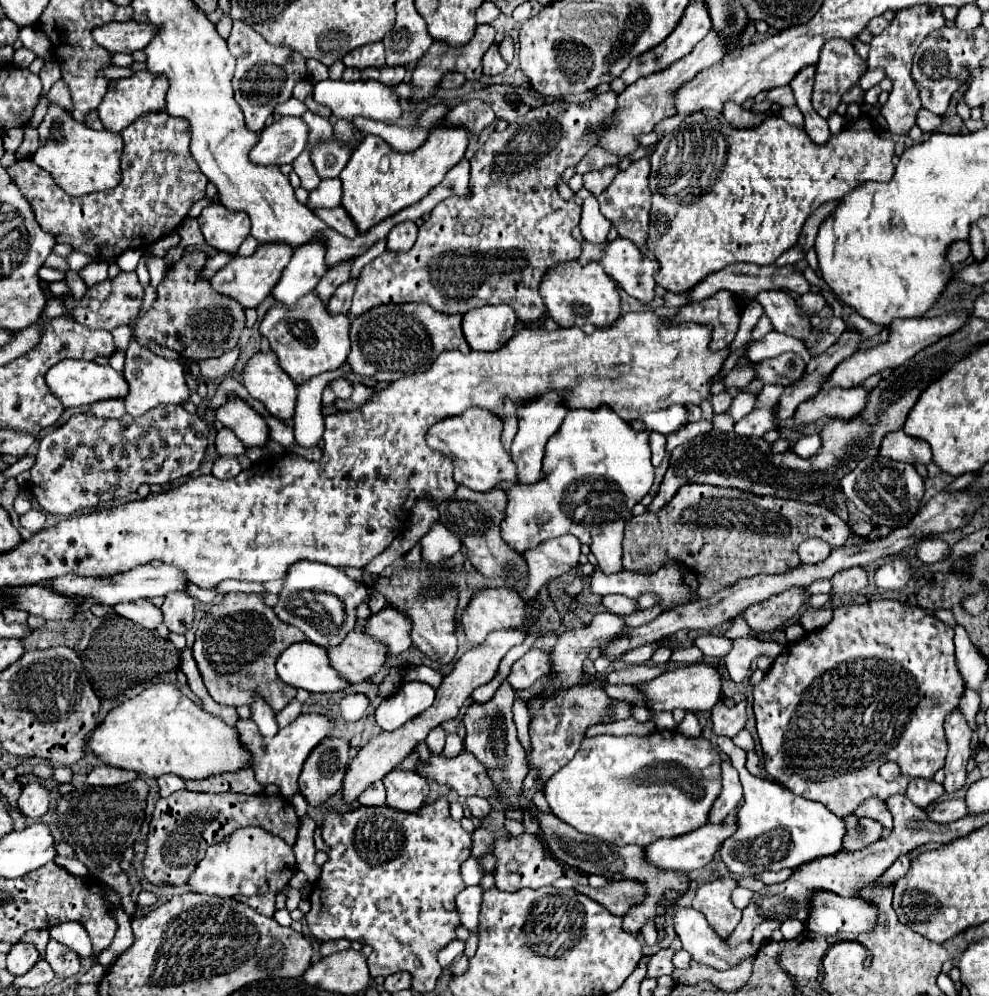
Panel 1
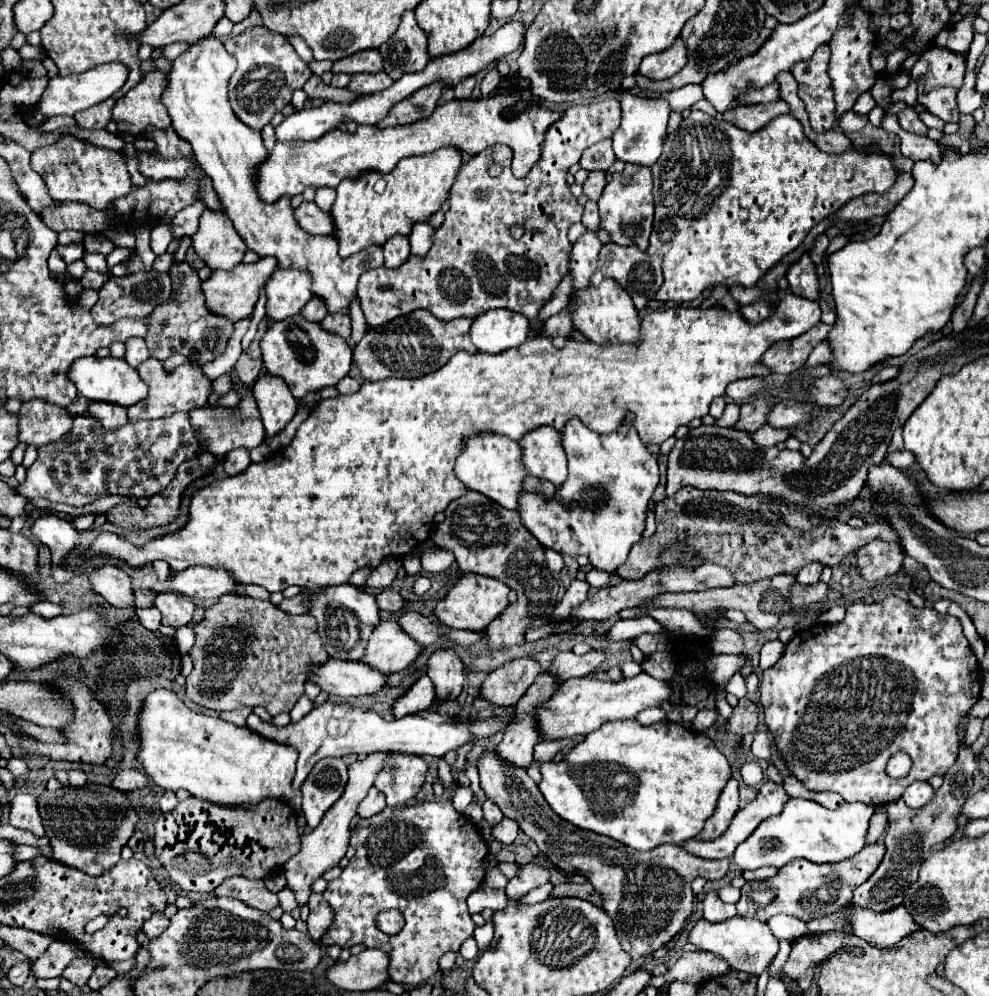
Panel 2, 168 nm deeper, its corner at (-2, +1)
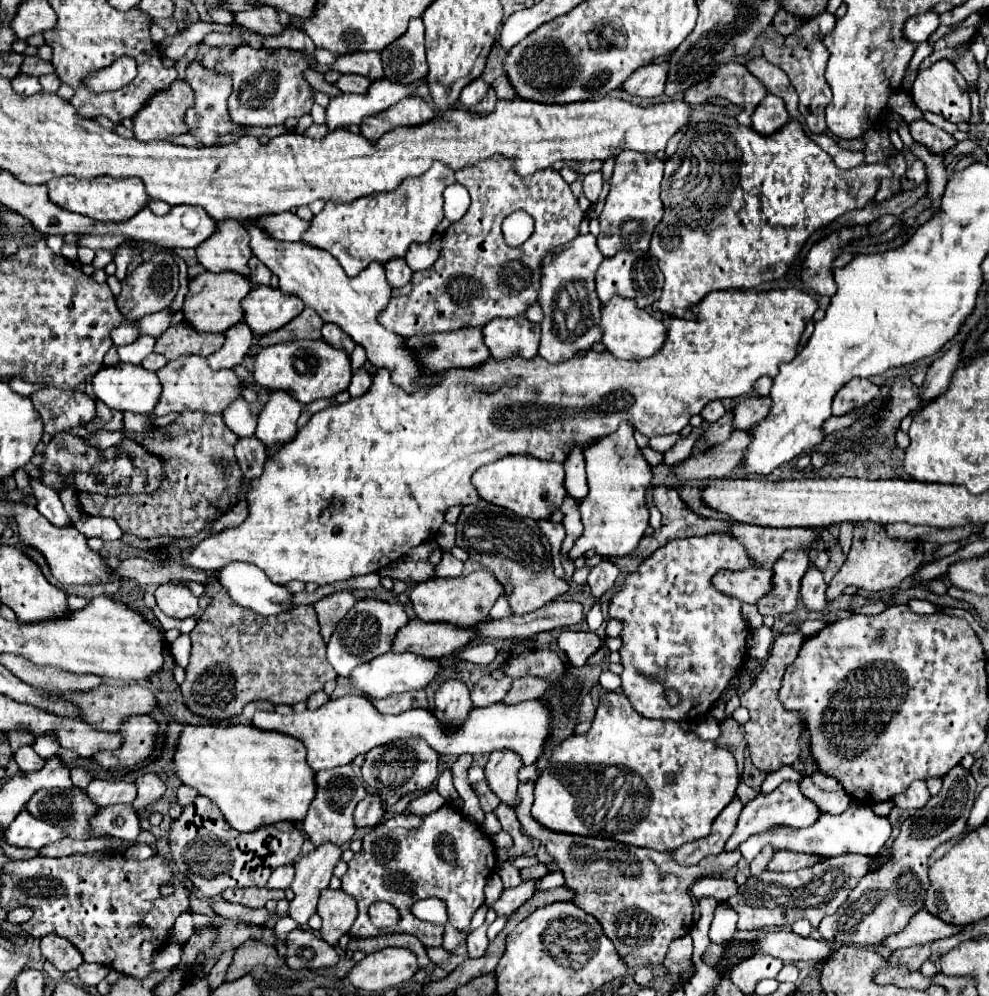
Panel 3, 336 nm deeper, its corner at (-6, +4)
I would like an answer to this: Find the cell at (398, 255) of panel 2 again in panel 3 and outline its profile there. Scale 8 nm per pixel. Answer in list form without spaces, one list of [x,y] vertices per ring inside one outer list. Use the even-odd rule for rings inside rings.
[[[394,257],[384,267],[386,267],[386,279],[392,287],[404,287],[412,277],[412,269],[408,267],[404,257]]]

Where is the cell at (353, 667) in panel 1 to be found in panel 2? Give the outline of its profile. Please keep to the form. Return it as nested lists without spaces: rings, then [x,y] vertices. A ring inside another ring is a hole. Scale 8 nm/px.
[[[384,620],[372,632],[362,660],[384,674],[394,674],[412,666],[422,650],[424,646],[412,640],[396,620]]]

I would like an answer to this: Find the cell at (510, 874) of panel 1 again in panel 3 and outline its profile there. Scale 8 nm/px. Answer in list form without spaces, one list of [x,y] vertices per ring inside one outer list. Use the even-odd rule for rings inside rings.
[[[528,879],[528,881],[522,881],[518,887],[504,891],[500,895],[500,899],[494,903],[496,913],[498,915],[512,915],[522,903],[526,903],[536,893],[538,883],[540,883],[538,879]]]

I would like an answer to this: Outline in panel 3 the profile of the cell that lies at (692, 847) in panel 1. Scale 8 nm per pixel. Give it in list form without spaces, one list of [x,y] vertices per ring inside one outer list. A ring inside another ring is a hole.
[[[782,781],[772,793],[760,793],[760,795],[756,795],[752,801],[748,801],[744,805],[742,815],[738,819],[738,825],[736,825],[736,831],[726,841],[726,851],[738,849],[738,845],[744,843],[750,835],[766,831],[768,827],[774,827],[774,825],[788,825],[788,827],[796,827],[796,829],[808,827],[808,825],[812,825],[816,821],[818,813],[820,813],[820,809],[816,807],[816,803],[812,803],[810,799],[806,799],[800,793],[796,781]]]

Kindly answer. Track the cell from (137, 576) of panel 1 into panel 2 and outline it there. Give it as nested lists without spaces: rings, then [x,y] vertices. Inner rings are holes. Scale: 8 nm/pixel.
[[[192,566],[182,572],[172,572],[168,578],[170,590],[190,596],[198,602],[202,600],[214,600],[224,594],[238,594],[244,596],[236,590],[236,580],[228,570],[224,568],[210,568],[210,566]]]

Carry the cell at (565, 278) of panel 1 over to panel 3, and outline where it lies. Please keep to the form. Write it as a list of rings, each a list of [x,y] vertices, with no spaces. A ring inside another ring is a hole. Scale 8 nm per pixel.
[[[612,297],[608,305],[602,307],[602,319],[600,319],[600,329],[602,329],[602,343],[606,349],[618,357],[618,359],[646,359],[654,355],[662,343],[664,343],[664,323],[652,319],[644,309],[640,311],[636,307],[636,301],[624,299],[624,297]]]

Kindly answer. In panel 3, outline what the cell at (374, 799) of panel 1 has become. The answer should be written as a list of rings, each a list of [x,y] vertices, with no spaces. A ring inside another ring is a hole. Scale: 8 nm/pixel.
[[[368,793],[364,797],[364,801],[360,801],[356,805],[354,811],[354,823],[356,827],[376,827],[386,815],[386,807],[384,801],[380,799],[378,793]]]

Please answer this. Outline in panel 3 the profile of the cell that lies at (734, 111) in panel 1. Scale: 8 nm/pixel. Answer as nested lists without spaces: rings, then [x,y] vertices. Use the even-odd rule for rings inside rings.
[[[766,95],[766,99],[760,101],[756,111],[752,113],[752,127],[762,135],[770,135],[778,131],[788,121],[790,115],[784,107],[784,101],[776,95]]]

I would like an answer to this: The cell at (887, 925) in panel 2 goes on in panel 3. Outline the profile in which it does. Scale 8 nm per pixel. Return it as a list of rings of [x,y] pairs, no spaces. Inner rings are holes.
[[[920,909],[900,933],[888,935],[882,943],[882,947],[886,947],[888,951],[896,951],[902,947],[922,945],[922,943],[930,943],[930,941],[936,941],[942,937],[950,937],[950,935],[956,935],[958,931],[960,931],[960,927],[952,927],[948,923],[942,923],[940,919],[936,919],[928,911]]]

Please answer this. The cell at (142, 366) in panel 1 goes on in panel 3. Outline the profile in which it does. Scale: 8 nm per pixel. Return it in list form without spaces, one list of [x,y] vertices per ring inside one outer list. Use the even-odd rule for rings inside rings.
[[[186,355],[176,361],[168,361],[162,369],[156,371],[160,383],[162,383],[162,393],[160,401],[156,403],[154,411],[148,415],[136,415],[130,411],[124,411],[124,429],[134,431],[134,433],[146,433],[152,429],[152,421],[168,415],[168,413],[182,413],[182,411],[206,411],[206,413],[220,413],[224,411],[234,399],[240,397],[240,385],[242,381],[236,377],[232,369],[220,369],[214,371],[210,369],[208,361],[200,355]]]

